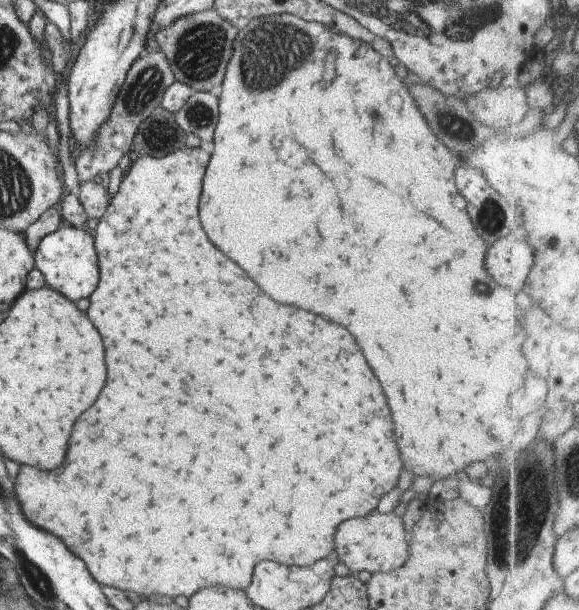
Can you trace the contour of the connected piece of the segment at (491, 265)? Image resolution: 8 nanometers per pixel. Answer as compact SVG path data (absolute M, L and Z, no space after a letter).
M496 240L484 256L490 278L504 288L521 288L534 268L534 250L522 240Z

